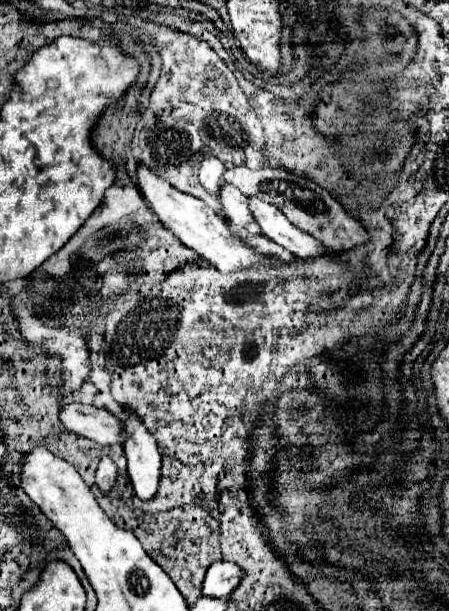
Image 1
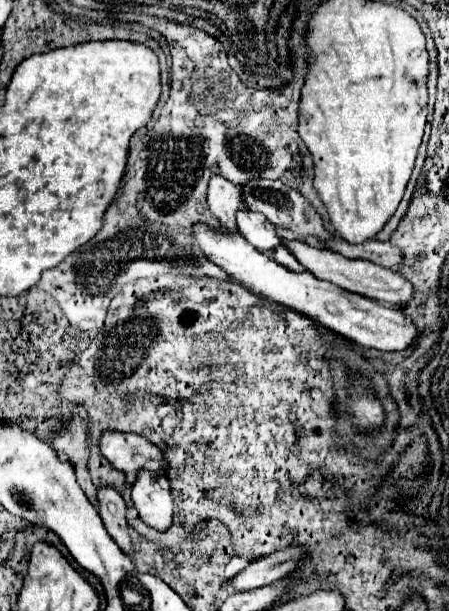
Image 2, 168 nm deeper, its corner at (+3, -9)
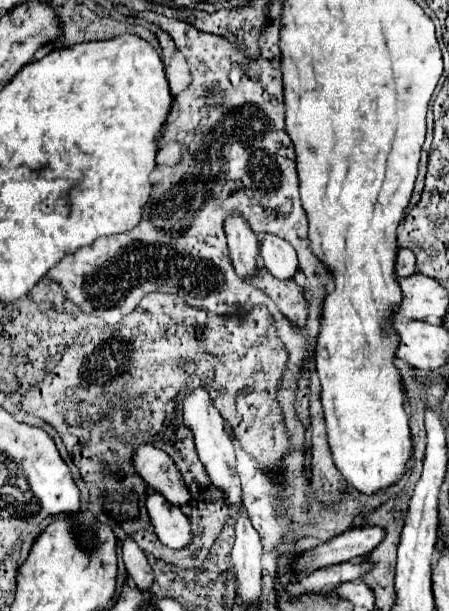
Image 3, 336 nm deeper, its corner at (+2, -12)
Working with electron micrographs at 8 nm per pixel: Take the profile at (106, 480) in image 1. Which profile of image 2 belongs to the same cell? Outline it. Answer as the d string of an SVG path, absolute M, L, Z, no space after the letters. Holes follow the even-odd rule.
M104 485L104 489L100 487L96 489L96 499L98 499L98 513L108 533L120 545L120 549L124 549L124 553L130 553L132 545L130 545L130 535L128 535L128 523L124 517L126 503L122 495L116 493L116 489Z

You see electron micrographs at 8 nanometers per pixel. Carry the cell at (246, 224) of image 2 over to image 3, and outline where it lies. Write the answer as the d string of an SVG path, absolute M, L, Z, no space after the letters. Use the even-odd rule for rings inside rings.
M265 234L261 242L261 258L265 260L265 268L275 278L293 278L299 270L299 260L293 246L271 234Z

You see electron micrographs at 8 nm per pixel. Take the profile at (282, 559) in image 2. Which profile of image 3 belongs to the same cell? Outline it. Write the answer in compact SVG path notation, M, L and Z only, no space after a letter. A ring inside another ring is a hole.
M363 526L363 528L353 528L341 536L331 538L329 542L307 550L297 558L297 572L309 574L313 570L349 562L353 558L367 556L373 552L373 548L385 538L385 528L381 526Z

